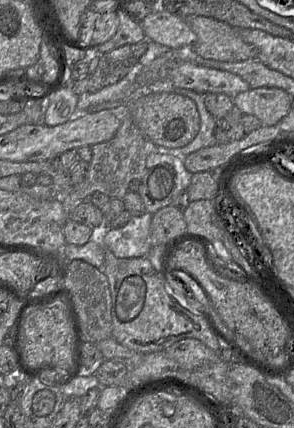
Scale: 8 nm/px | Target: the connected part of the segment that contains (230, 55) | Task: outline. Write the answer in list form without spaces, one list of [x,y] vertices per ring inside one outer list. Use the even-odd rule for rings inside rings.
[[[206,16],[184,17],[195,33],[193,50],[206,59],[244,61],[256,57],[256,50],[246,43],[237,29]]]

